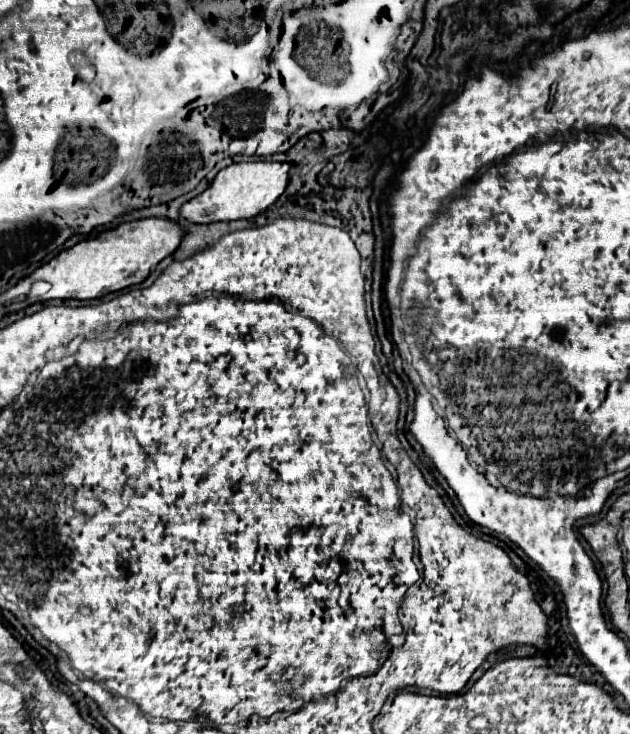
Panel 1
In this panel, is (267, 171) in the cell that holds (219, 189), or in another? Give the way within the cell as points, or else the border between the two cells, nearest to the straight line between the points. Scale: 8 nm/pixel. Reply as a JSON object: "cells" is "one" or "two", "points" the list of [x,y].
{"cells":"one","points":[[244,180]]}

